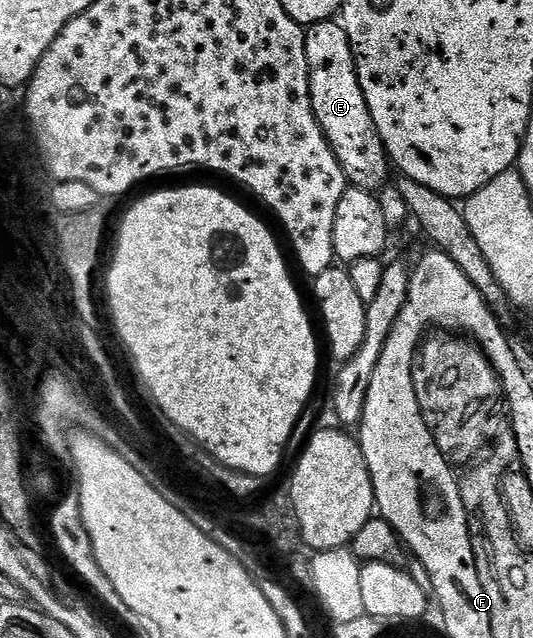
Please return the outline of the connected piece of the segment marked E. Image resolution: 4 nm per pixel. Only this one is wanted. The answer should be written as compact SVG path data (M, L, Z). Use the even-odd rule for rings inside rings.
M338 19L310 25L305 32L305 58L309 74L309 94L313 114L352 188L379 190L388 183L389 157L377 134L373 114L365 102L359 75L355 69L355 55Z

